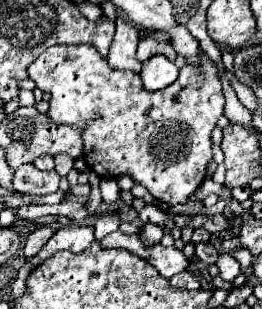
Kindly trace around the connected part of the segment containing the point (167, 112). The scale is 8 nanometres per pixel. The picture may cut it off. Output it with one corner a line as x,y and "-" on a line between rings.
51,46
29,66
29,78
35,80
39,90
49,90
49,116
57,124
81,128
85,146
83,158
91,172
101,178
129,176
135,184
145,186
157,200
167,204
183,204
205,178
205,168
211,160
211,132
217,126
217,120
223,116
225,106
215,64
207,58
207,54
203,54
201,60
201,68
185,64
179,78
169,88
147,92
141,86
139,74
109,68
107,60
101,58
93,46

